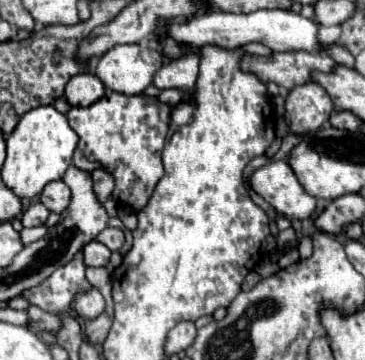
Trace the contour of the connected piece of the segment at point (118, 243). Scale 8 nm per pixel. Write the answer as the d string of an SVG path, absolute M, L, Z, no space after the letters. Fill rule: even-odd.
M106 227L104 231L98 233L96 241L104 243L110 251L118 251L122 245L124 245L124 233L120 229L114 229L114 227Z

